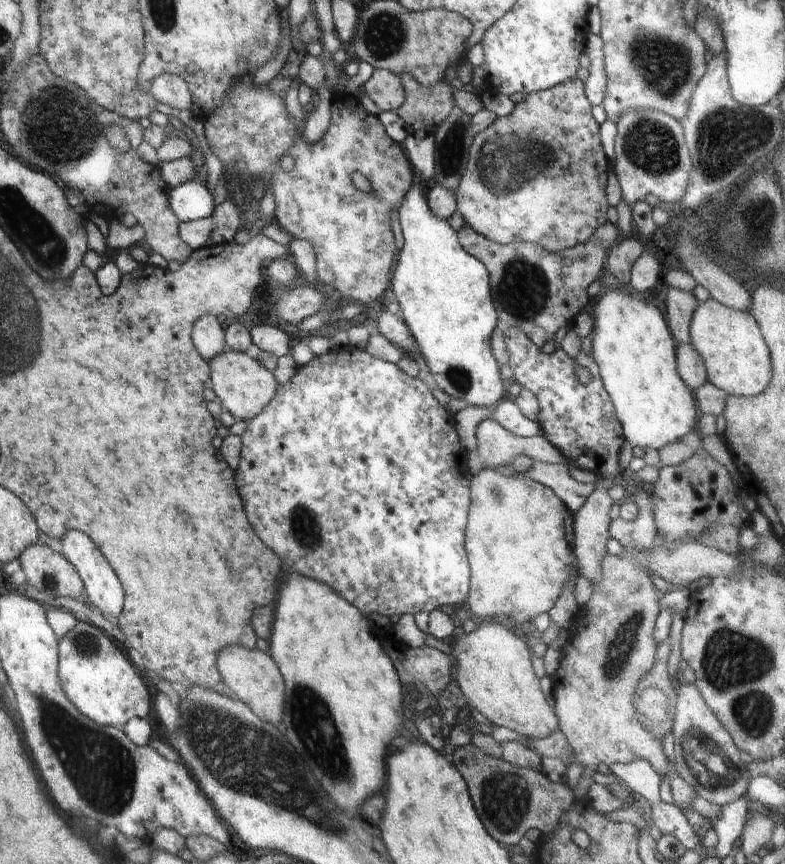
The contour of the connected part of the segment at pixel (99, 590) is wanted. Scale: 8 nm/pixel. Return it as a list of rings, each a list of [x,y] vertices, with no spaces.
[[[70,530],[70,534],[66,534],[66,538],[60,540],[60,544],[62,544],[62,554],[66,554],[65,558],[70,563],[74,562],[73,566],[78,566],[78,574],[82,574],[82,582],[86,582],[86,602],[94,610],[100,608],[102,612],[110,612],[110,614],[118,616],[122,610],[122,602],[124,602],[124,592],[122,592],[122,586],[118,582],[114,570],[110,568],[110,564],[102,556],[102,552],[96,548],[96,544],[78,530]]]

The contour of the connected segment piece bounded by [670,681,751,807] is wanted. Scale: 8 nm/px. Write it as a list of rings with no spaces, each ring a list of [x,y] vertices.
[[[680,681],[677,690],[674,723],[670,728],[674,737],[676,772],[690,786],[698,797],[722,807],[745,796],[750,785],[750,765],[740,759],[738,750],[730,734],[718,722],[718,718],[704,704],[698,688],[694,684]]]

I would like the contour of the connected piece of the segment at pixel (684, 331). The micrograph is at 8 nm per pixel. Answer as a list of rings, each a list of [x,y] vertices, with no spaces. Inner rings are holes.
[[[670,287],[662,309],[676,345],[690,342],[689,329],[694,310],[699,304],[693,292]]]

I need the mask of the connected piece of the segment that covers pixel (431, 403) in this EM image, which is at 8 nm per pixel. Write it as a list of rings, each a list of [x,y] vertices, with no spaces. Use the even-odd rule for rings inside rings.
[[[351,346],[333,348],[328,354],[316,355],[311,362],[299,367],[294,378],[278,385],[274,397],[262,408],[262,412],[247,421],[246,430],[241,435],[239,468],[235,472],[235,484],[246,510],[246,518],[266,548],[270,548],[280,558],[285,571],[298,572],[330,586],[338,596],[342,596],[366,616],[374,612],[400,617],[404,614],[462,607],[470,591],[471,571],[464,536],[470,511],[472,475],[468,452],[461,444],[456,424],[454,416],[440,406],[429,388],[418,377],[405,374],[397,364],[375,358],[364,349]]]

